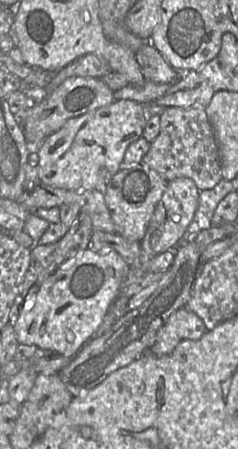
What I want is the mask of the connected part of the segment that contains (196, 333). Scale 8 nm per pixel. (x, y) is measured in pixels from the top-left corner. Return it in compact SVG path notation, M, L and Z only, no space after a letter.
M185 305L169 316L149 352L155 356L169 355L181 341L200 339L205 332L206 327L201 318Z

